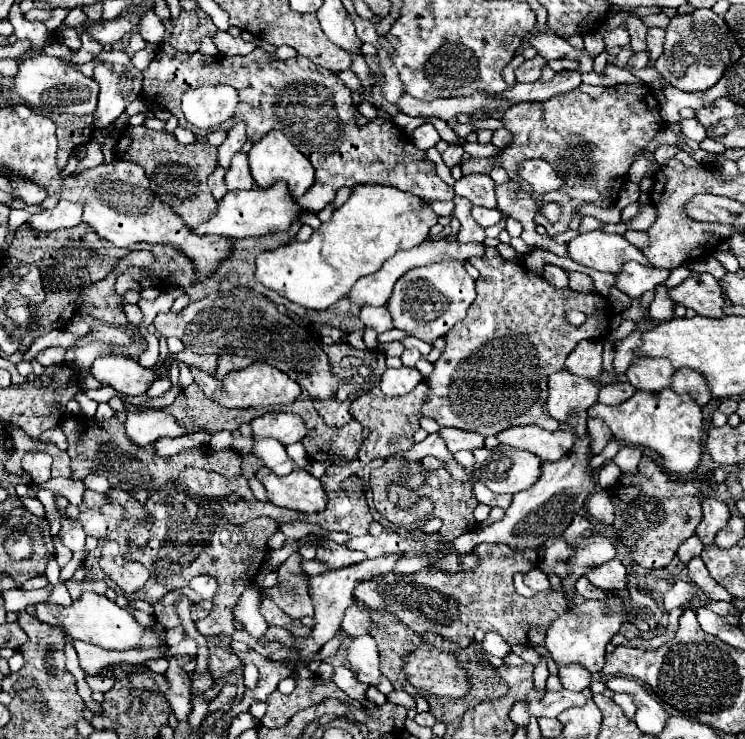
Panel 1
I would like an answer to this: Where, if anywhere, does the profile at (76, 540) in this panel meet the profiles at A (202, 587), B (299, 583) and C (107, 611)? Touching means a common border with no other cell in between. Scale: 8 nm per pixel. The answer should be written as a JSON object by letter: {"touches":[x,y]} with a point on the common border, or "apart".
{"A":"apart","B":"apart","C":"apart"}

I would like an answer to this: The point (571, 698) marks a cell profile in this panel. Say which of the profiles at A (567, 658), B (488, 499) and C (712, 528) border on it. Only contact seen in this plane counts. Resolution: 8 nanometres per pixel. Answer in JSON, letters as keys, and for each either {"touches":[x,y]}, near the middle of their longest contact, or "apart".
{"A":"apart","B":"apart","C":"apart"}

